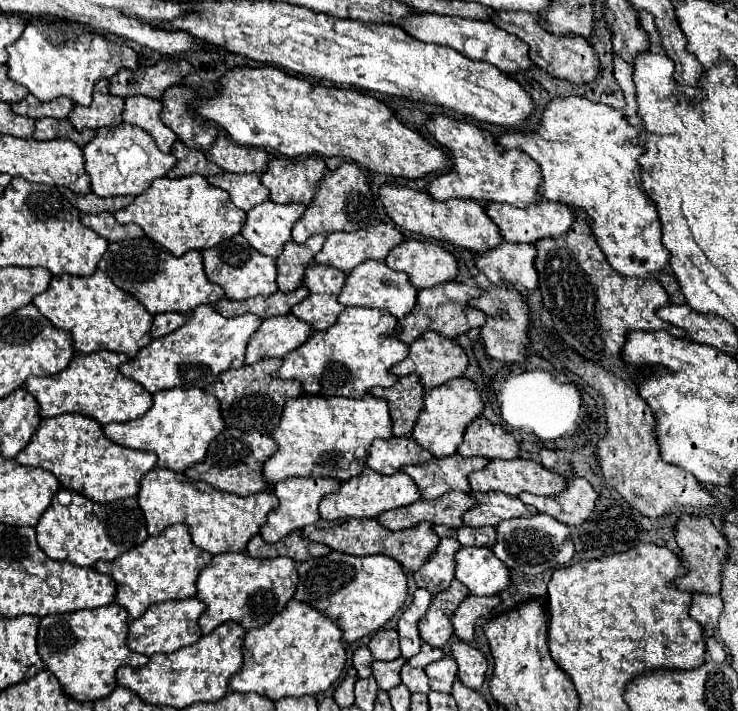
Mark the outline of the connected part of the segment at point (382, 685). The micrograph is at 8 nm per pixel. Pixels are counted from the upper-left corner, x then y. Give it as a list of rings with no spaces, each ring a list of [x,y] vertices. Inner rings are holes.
[[[398,658],[392,662],[374,662],[372,664],[372,676],[376,678],[380,690],[388,692],[400,684],[400,668],[404,662],[406,662],[404,658]]]

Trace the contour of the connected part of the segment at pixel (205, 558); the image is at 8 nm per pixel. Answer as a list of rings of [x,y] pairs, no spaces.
[[[174,524],[162,530],[160,536],[150,536],[140,546],[128,550],[110,562],[96,562],[94,570],[108,574],[116,582],[116,604],[126,608],[130,618],[140,618],[150,606],[166,600],[186,600],[196,594],[196,578],[204,566],[212,560],[210,552],[194,546],[190,532],[182,524]]]

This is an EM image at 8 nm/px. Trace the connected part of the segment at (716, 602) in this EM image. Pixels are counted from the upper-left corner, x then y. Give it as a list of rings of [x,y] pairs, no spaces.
[[[694,594],[690,604],[690,616],[704,628],[714,630],[722,612],[720,594]]]

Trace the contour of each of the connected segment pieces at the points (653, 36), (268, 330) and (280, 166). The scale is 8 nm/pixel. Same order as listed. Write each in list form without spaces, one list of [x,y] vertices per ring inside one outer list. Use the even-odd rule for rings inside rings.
[[[640,10],[640,12],[638,12],[638,24],[640,24],[640,28],[642,28],[642,30],[648,34],[650,44],[652,44],[652,46],[658,46],[658,44],[660,44],[660,38],[658,38],[658,30],[654,28],[652,14],[648,14],[648,12]]]
[[[292,314],[266,318],[248,342],[244,364],[250,366],[264,358],[284,358],[288,352],[302,346],[310,334],[312,328]]]
[[[320,156],[302,158],[272,158],[268,170],[260,174],[262,184],[270,190],[270,200],[276,204],[300,202],[308,206],[316,194],[320,178],[326,174],[326,164]]]

